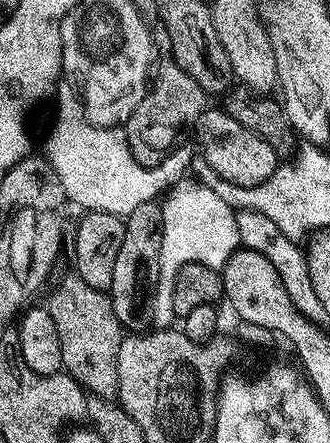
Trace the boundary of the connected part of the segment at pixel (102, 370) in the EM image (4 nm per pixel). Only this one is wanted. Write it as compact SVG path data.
M69 271L54 287L47 308L55 322L55 328L59 331L59 347L63 347L62 370L76 379L82 387L115 387L119 383L117 360L123 330L108 292L90 287L88 283L83 283L83 279L78 277L76 272Z

